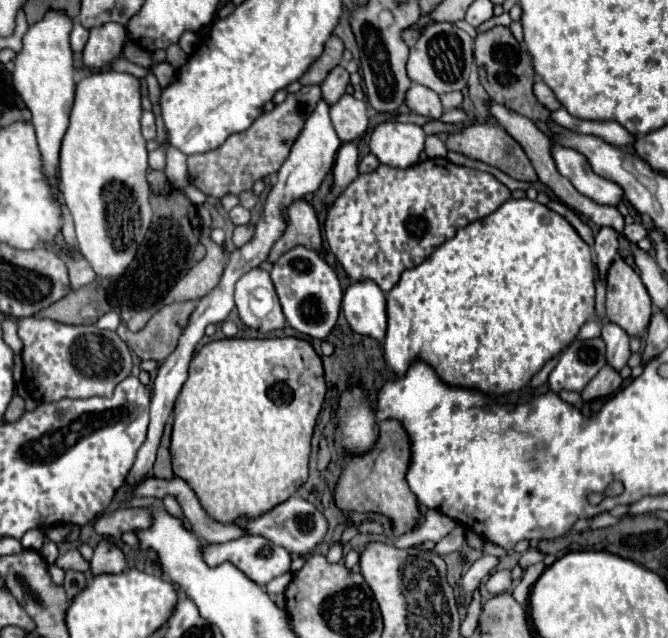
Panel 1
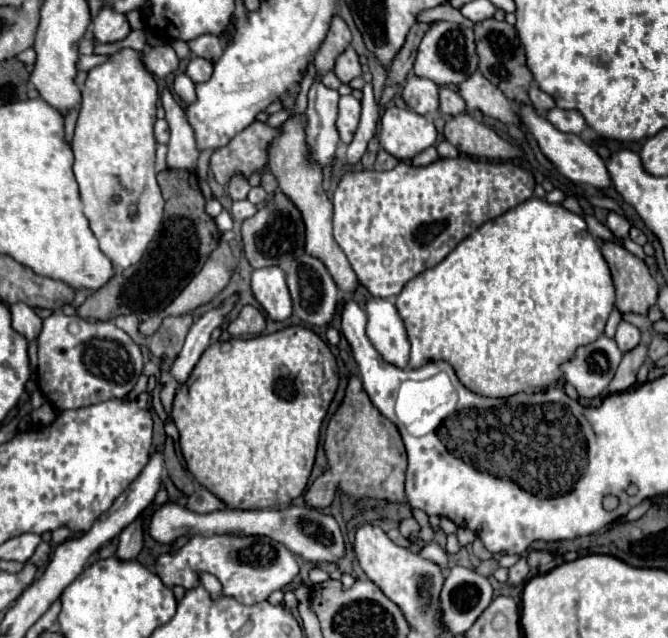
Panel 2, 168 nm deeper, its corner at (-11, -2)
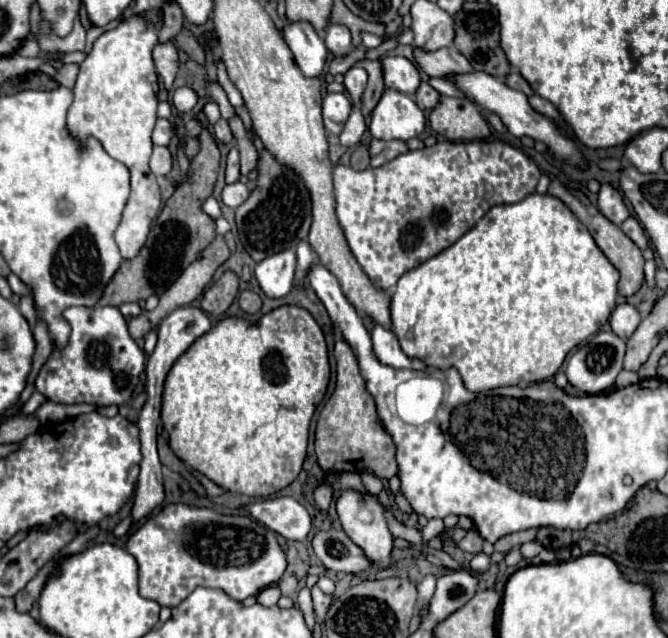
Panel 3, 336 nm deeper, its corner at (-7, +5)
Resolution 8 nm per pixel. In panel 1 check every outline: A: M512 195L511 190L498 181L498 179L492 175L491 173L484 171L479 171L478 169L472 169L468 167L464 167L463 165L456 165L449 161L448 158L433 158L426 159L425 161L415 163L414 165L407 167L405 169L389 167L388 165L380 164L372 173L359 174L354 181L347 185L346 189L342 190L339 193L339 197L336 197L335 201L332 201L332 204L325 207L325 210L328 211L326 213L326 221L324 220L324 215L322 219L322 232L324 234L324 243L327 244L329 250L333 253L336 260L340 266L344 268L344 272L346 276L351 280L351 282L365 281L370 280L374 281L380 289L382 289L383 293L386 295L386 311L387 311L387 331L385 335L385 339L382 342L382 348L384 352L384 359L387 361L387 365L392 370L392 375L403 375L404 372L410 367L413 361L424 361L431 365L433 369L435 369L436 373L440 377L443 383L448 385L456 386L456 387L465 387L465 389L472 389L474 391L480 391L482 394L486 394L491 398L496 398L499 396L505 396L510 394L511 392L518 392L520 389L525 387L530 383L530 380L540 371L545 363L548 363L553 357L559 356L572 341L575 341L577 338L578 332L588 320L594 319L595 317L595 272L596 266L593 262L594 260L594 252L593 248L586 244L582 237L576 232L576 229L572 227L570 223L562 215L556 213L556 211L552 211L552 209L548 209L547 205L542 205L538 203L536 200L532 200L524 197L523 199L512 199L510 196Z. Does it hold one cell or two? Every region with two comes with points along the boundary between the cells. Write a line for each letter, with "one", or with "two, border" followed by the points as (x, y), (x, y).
A: two, border (511, 198), (482, 218), (460, 227), (419, 264), (408, 268), (385, 294)

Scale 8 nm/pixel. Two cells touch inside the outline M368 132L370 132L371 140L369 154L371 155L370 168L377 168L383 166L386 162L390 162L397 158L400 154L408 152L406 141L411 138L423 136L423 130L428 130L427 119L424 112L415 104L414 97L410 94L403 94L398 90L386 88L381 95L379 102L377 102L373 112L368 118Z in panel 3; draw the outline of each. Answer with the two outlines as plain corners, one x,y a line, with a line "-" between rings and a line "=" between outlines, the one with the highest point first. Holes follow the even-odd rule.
386,88
368,118
368,132
373,139
402,140
423,136
428,130
424,112
415,104
414,97
=
372,139
368,147
369,154
371,155
371,162
369,162
370,168
383,166
383,164
394,160
400,154
408,152
406,141
402,140

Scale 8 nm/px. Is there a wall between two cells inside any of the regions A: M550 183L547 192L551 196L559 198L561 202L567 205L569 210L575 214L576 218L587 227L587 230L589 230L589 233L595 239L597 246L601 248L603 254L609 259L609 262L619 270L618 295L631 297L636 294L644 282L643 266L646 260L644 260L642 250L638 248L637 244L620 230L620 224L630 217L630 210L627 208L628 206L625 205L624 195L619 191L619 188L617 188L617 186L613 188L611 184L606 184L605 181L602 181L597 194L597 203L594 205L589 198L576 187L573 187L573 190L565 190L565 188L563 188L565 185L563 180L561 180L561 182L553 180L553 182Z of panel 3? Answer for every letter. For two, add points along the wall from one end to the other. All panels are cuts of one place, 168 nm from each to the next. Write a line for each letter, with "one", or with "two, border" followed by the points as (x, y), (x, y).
A: two, border (596, 205), (608, 219), (619, 226)

